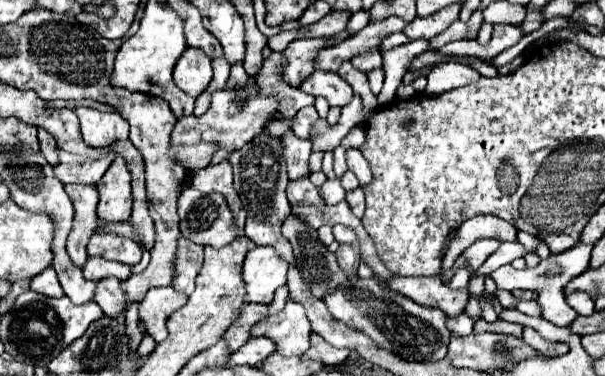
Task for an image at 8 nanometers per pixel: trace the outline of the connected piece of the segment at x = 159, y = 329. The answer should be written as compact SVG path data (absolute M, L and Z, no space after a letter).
M173 287L149 289L139 305L139 315L147 325L149 335L161 343L167 339L167 319L187 303L185 293L177 293Z

